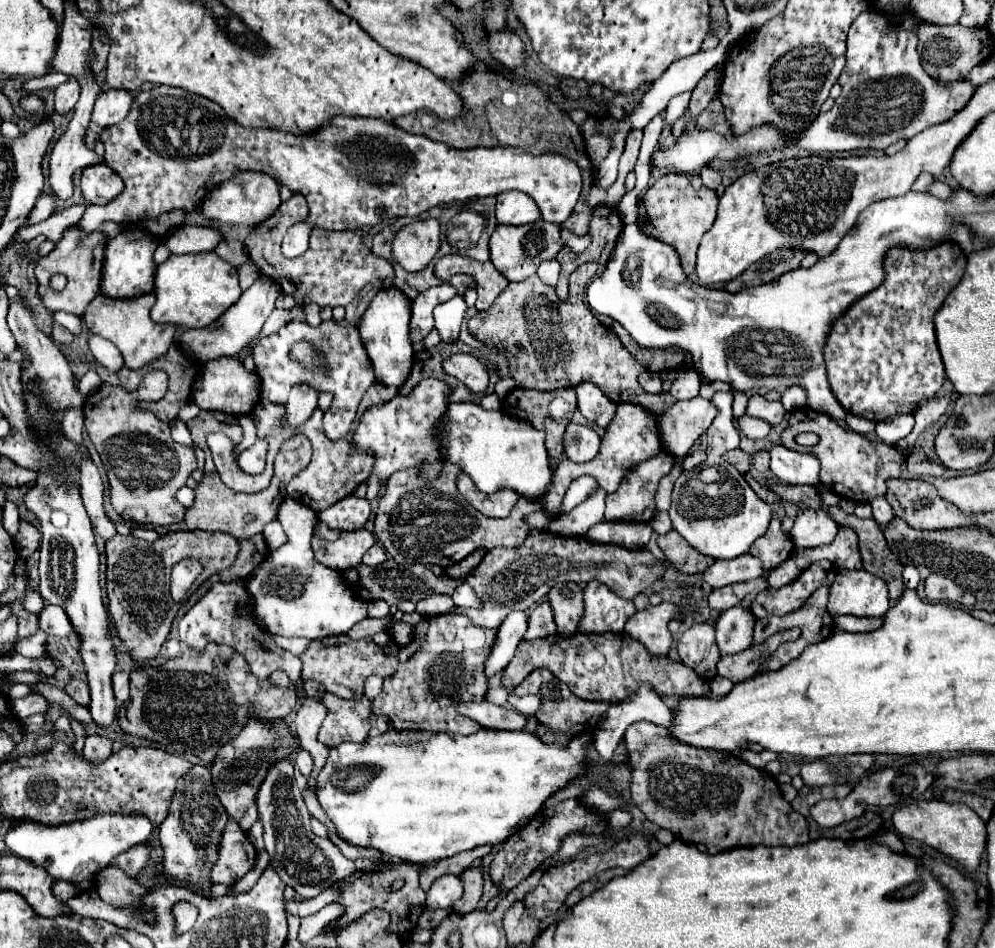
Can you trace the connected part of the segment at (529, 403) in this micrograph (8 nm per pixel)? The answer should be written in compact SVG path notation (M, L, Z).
M516 388L506 396L506 410L508 414L528 420L536 430L546 432L546 450L550 458L560 458L564 452L562 436L566 426L570 424L570 418L576 410L576 392L574 388L568 390L554 390L554 392L538 392L538 390L522 390Z

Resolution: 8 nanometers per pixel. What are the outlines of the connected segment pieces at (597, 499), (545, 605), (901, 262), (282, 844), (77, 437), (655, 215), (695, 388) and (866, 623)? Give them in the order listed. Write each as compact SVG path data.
M600 488L584 504L576 506L570 514L562 514L550 522L548 530L556 536L586 536L594 524L604 522L604 490Z
M542 602L540 606L536 606L530 612L528 618L528 630L524 634L526 640L536 640L536 638L546 638L556 634L556 624L554 624L554 616L552 616L552 608L550 602Z
M942 242L932 250L920 252L894 248L894 252L890 252L886 258L884 268L888 272L886 282L872 294L866 294L862 300L852 304L852 308L832 326L824 348L828 380L834 396L848 414L856 414L872 422L880 422L896 414L914 414L922 400L934 398L942 388L946 374L936 344L934 314L940 310L950 290L960 282L966 268L966 256L956 242Z
M288 760L278 762L270 768L266 780L260 786L256 804L260 820L264 824L264 846L270 854L270 866L302 898L314 898L334 882L348 878L356 872L354 862L344 858L342 852L328 838L318 838L310 830L310 814L296 786L294 768Z
M72 408L72 410L64 410L64 420L62 420L62 428L64 434L82 446L82 428L84 428L84 412L82 408Z
M666 174L664 178L660 178L654 186L650 186L644 196L640 198L638 202L638 226L642 228L644 234L664 242L664 244L670 244L680 260L682 260L682 270L684 274L690 274L694 270L694 264L696 264L696 250L698 250L698 244L700 244L700 238L710 230L710 226L714 224L716 220L716 208L718 208L718 196L714 190L708 190L702 182L700 182L700 176L686 176L686 174Z
M692 368L678 370L676 380L672 382L670 394L674 400L692 400L700 394L700 376Z
M838 616L834 618L838 630L844 632L872 632L882 626L882 618L856 618L856 616Z

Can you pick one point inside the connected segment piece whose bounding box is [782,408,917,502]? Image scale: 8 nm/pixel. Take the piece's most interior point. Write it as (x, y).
(852, 466)

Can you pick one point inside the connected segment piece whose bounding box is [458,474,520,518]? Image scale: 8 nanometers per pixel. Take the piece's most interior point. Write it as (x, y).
(498, 504)

